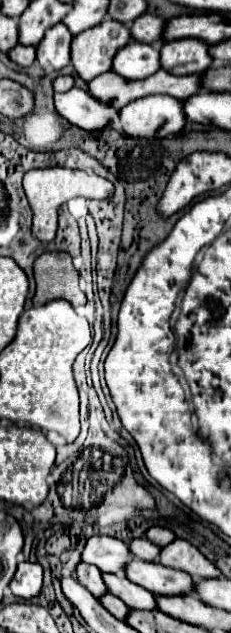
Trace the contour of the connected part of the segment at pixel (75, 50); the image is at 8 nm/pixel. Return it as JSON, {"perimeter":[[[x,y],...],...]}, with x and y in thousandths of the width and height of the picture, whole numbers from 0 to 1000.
{"perimeter":[[[450,27],[416,43],[338,52],[312,62],[312,103],[381,131],[407,122],[476,112],[485,90],[563,62],[563,49],[476,27]]]}

